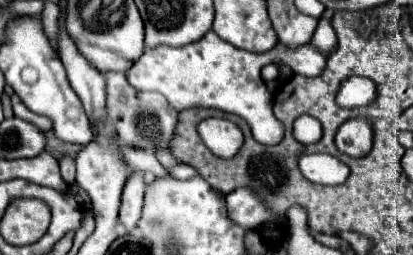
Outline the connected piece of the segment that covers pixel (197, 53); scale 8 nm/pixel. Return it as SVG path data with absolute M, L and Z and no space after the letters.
M210 30L202 40L182 48L158 46L154 50L146 50L142 58L138 58L138 62L134 62L134 66L126 72L126 78L136 90L160 92L178 112L186 108L216 108L236 114L248 122L254 140L260 144L278 144L284 136L284 126L274 118L274 96L266 90L264 80L260 78L260 68L270 62L284 62L302 76L318 76L326 66L326 56L314 50L310 44L296 50L276 44L270 52L252 54L246 50L236 50Z

